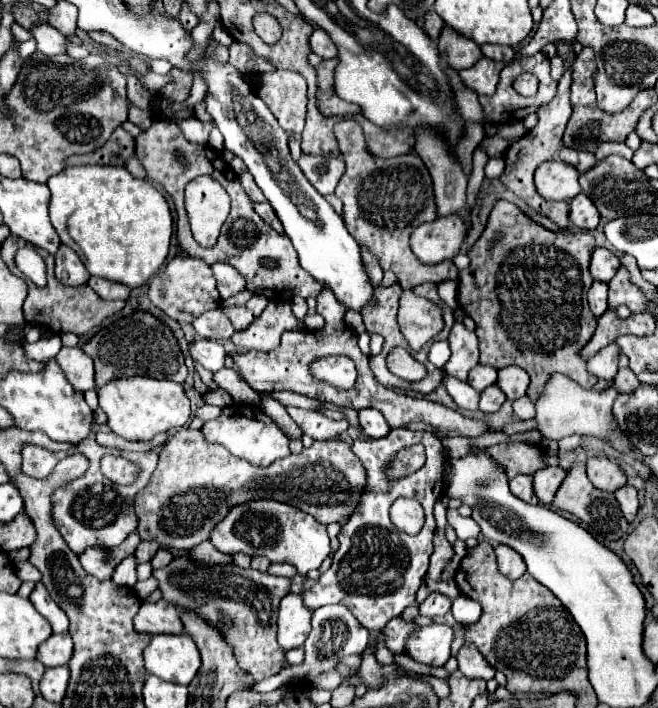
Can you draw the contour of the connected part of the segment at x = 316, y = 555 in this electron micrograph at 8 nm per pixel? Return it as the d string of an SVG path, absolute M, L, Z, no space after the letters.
M256 500L254 504L232 508L226 520L214 528L210 542L224 554L244 552L248 556L266 556L270 562L288 562L300 576L320 568L322 560L330 554L330 538L324 524L306 516L306 512L272 500Z

